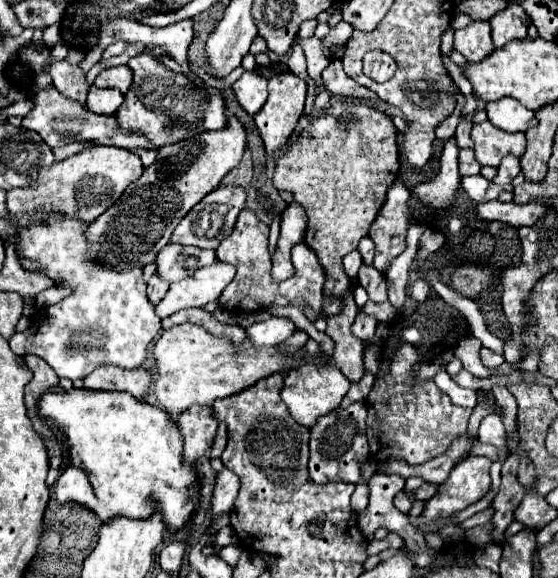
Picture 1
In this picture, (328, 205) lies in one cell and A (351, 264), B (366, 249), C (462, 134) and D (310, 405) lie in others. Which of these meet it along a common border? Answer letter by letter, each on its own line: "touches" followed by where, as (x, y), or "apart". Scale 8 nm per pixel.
A: touches (343, 264)
B: touches (360, 239)
C: apart
D: touches (341, 372)

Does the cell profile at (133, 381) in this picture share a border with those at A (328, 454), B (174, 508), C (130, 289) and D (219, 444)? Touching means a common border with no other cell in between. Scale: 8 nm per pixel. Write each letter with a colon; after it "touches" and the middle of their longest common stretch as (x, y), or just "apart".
A: apart
B: touches (117, 391)
C: touches (111, 364)
D: apart

